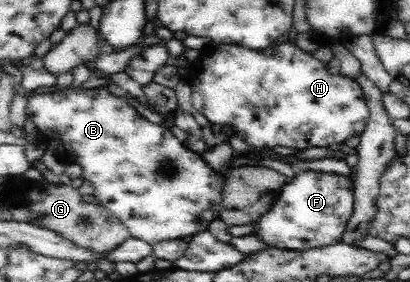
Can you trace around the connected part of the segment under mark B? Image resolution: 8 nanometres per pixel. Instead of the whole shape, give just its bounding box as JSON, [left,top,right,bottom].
[25,87,223,247]

